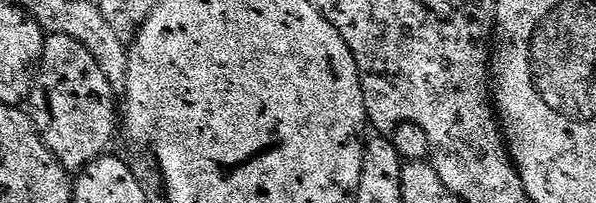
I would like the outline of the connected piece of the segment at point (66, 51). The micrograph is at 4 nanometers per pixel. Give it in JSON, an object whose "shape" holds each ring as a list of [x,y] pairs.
{"shape":[[[52,33],[46,37],[42,61],[28,98],[28,112],[56,160],[67,171],[81,171],[107,152],[114,128],[119,128],[120,113],[114,110],[116,94],[104,79],[100,63],[76,39]]]}

